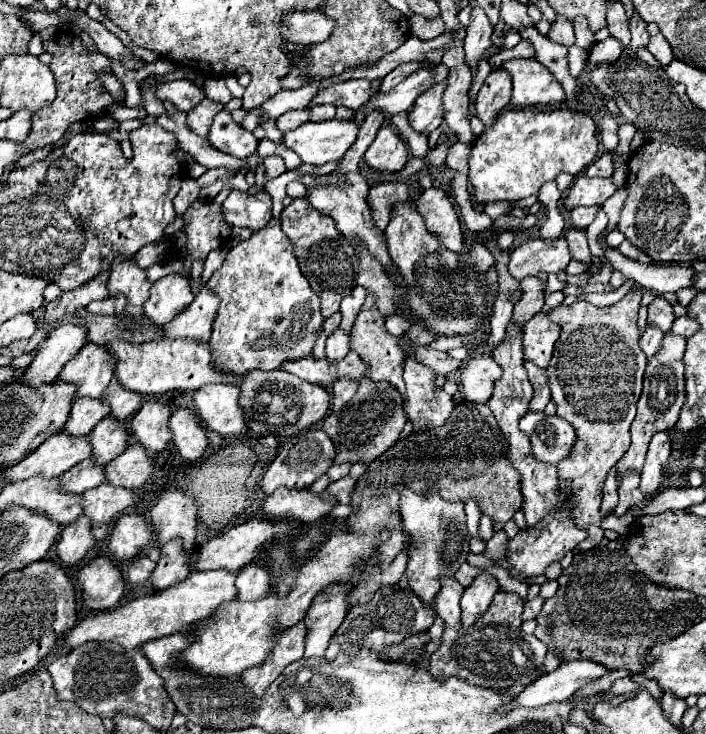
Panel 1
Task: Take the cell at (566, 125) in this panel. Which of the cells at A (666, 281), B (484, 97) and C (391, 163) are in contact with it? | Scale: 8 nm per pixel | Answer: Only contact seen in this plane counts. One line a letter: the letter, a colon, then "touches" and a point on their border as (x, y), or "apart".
A: apart
B: touches (496, 117)
C: apart

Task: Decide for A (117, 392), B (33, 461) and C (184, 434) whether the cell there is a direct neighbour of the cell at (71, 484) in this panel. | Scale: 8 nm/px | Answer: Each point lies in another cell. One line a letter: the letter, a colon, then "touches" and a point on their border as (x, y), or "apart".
A: apart
B: touches (74, 465)
C: apart

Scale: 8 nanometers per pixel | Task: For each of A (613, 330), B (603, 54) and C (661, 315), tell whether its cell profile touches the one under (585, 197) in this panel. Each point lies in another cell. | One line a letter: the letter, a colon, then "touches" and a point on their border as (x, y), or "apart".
A: apart
B: apart
C: apart

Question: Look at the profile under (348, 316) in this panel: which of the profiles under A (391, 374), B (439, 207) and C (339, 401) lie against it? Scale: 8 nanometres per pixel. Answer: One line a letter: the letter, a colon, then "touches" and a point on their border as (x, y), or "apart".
A: touches (358, 313)
B: apart
C: apart

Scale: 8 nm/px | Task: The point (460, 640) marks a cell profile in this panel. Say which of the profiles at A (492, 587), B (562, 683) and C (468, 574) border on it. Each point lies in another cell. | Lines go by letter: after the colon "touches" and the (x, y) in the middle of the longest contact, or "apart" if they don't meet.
A: touches (478, 615)
B: touches (536, 679)
C: touches (458, 582)

